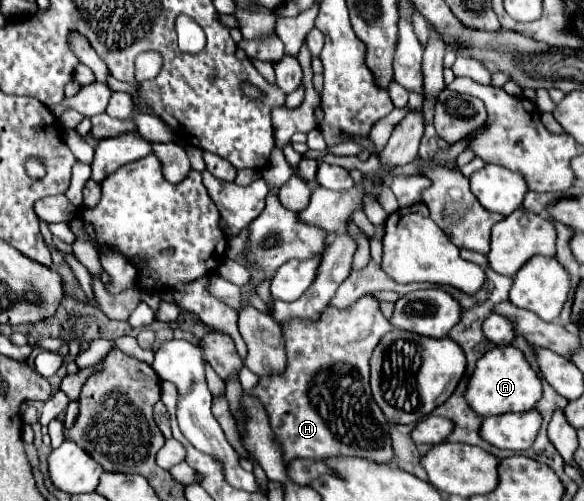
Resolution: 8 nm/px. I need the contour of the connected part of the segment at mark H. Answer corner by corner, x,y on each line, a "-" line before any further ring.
372,295
356,301
348,313
326,307
318,323
292,321
284,325
288,367
282,375
260,377
258,385
248,391
260,399
270,415
272,429
278,443
284,449
284,461
290,463
294,457
362,457
374,463
388,463
392,459
392,441
384,413
376,405
370,393
370,371
368,361
380,339
392,329
390,321
380,313
380,301

